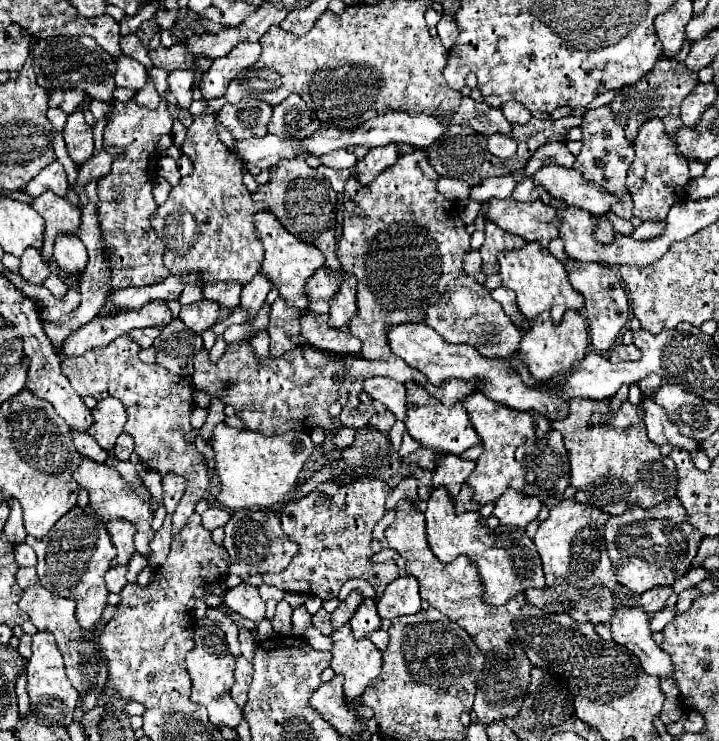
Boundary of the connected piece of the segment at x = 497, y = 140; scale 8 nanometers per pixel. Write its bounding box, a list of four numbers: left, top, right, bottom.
[487,132,517,158]

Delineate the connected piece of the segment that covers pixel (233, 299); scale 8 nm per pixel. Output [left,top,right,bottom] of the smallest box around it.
[203,282,243,308]

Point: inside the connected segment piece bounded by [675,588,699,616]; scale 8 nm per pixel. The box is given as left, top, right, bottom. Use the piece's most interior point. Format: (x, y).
(688, 596)

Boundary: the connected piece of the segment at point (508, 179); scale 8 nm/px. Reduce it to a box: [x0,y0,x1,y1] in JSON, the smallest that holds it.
[469,176,515,202]

